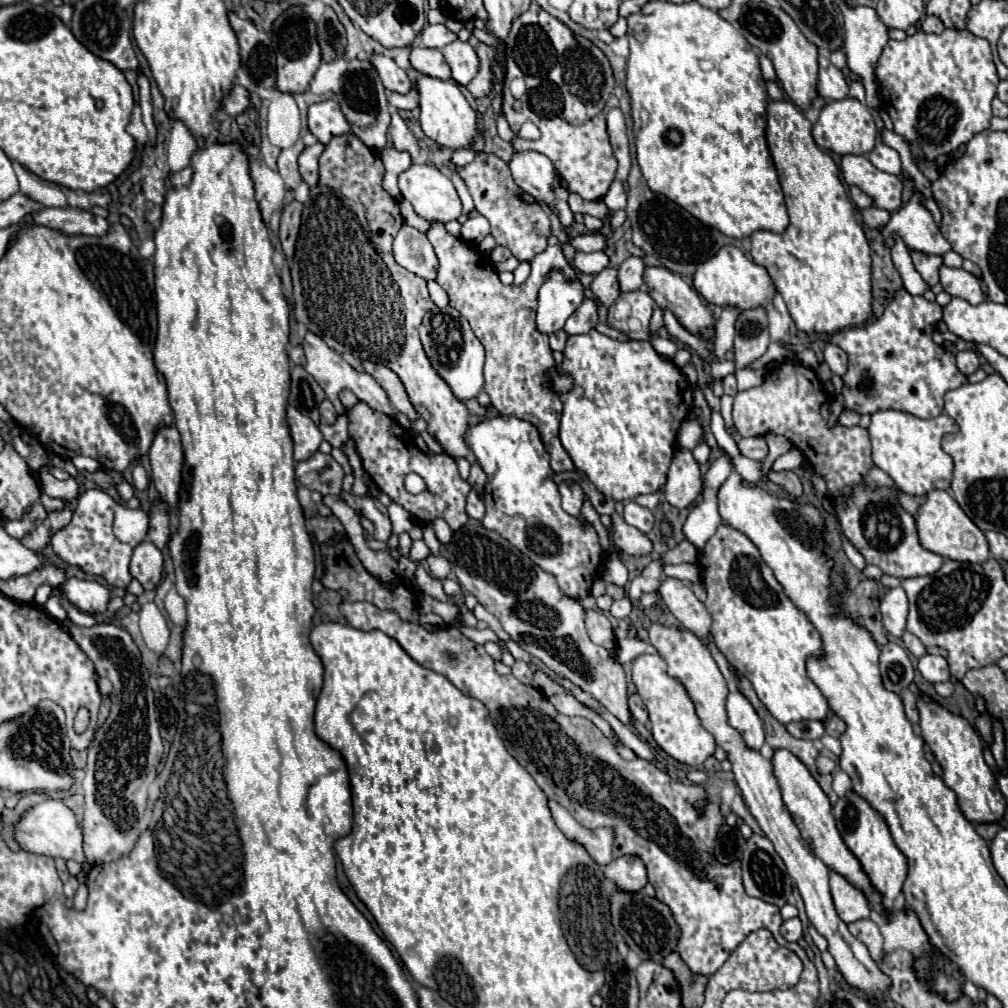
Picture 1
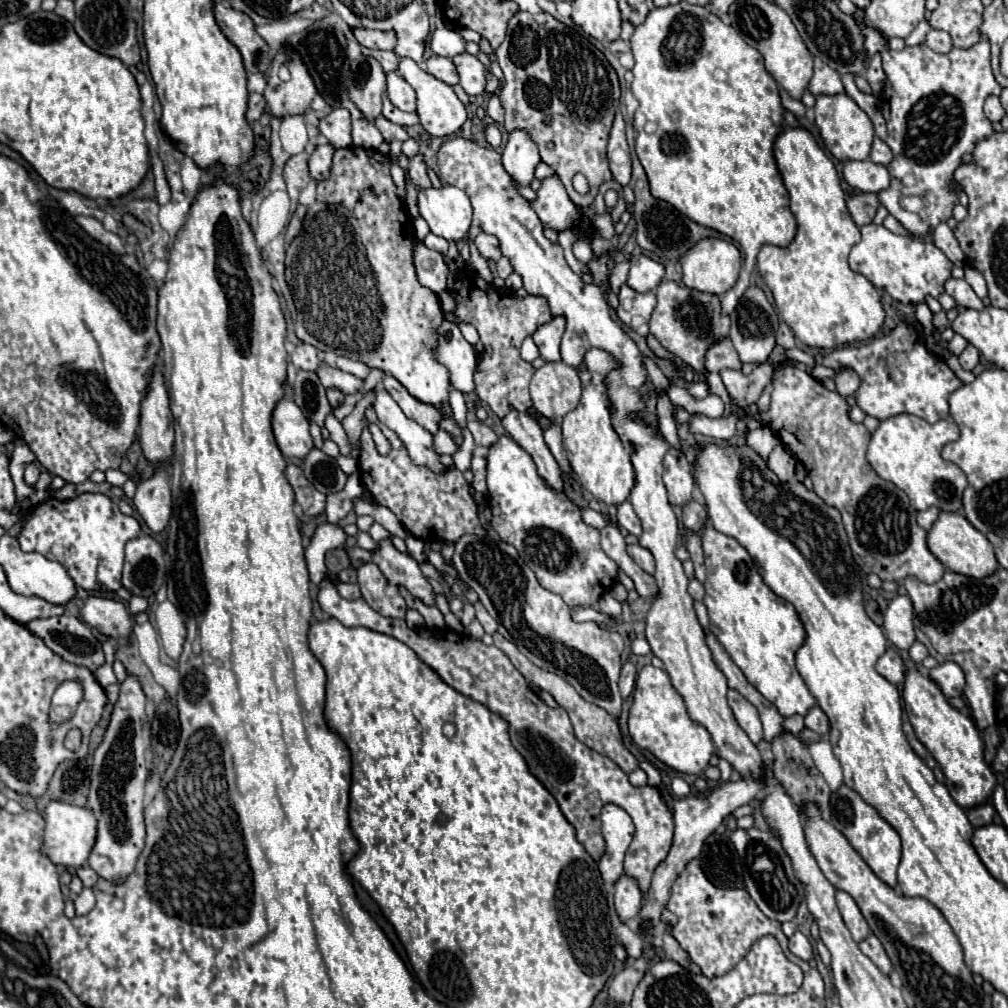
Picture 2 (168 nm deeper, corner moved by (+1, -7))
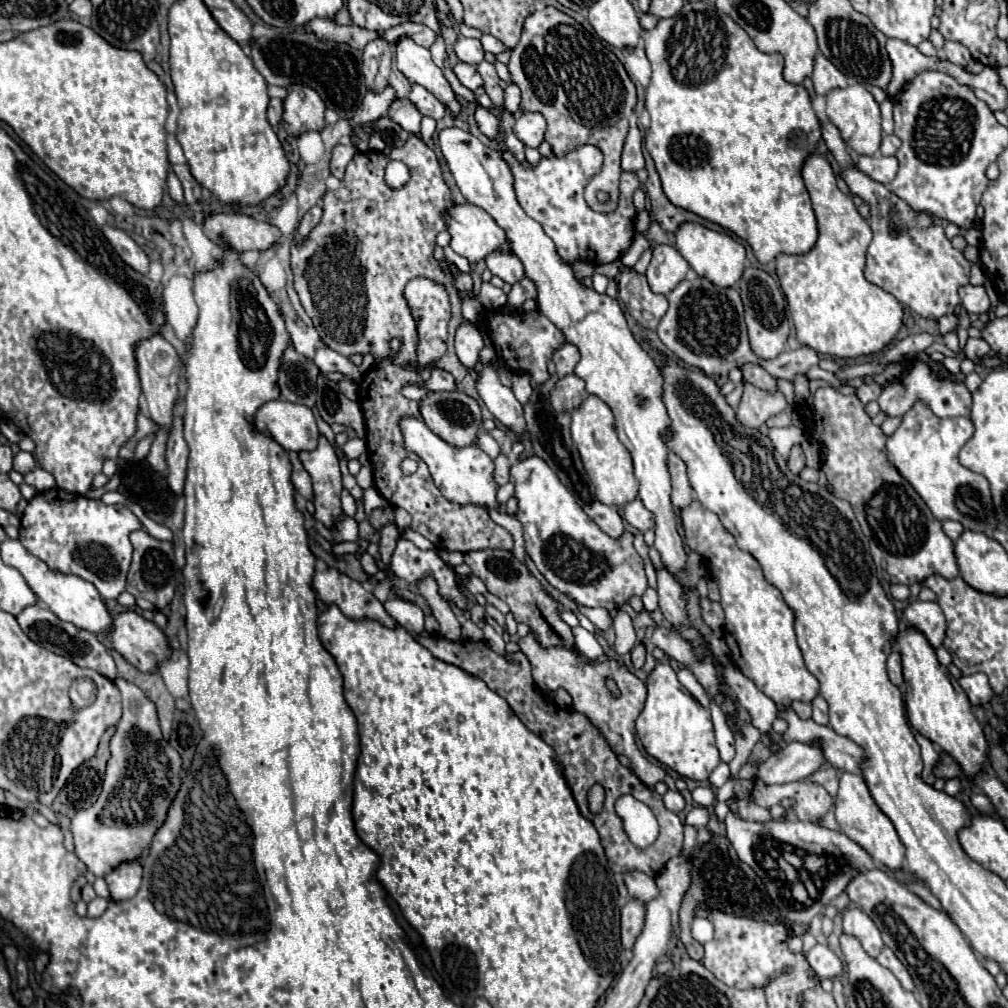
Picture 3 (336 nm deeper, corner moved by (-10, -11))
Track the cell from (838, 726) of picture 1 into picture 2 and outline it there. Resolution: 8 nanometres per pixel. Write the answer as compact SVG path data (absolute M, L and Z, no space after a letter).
M818 706L806 714L804 722L806 722L806 728L810 728L812 732L818 732L818 736L826 736L830 732L830 720Z

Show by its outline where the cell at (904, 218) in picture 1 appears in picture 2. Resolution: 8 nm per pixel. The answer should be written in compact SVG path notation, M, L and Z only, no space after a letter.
M986 38L970 48L952 48L946 54L934 52L924 44L906 46L900 52L884 50L882 68L886 72L886 82L878 106L888 126L886 144L890 146L894 160L888 166L892 178L890 188L878 192L878 198L912 236L926 240L932 228L952 216L952 206L958 202L958 196L948 190L948 180L952 180L954 170L960 166L960 156L972 152L982 138L988 138L994 132L992 122L982 112L982 106L986 102L986 96L998 96L1002 92L1002 86L994 80L990 68L990 44L986 42Z

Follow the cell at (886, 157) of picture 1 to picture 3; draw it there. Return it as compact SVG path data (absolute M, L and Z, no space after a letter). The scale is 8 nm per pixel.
M891 134L891 136L883 136L879 150L881 150L883 156L893 156L899 150L899 146L901 146L901 140L895 134Z

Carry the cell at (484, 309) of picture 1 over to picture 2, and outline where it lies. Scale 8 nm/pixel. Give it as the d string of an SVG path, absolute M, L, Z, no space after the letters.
M448 272L448 292L454 294L454 300L456 300L456 308L454 308L454 322L458 324L470 324L478 330L480 334L480 340L478 344L474 346L476 350L476 356L480 358L478 360L478 366L476 366L476 374L474 374L474 382L476 382L476 394L482 402L486 402L492 412L502 418L506 416L506 412L510 412L510 408L514 408L516 412L522 412L522 414L528 414L530 418L534 418L542 430L548 430L550 428L550 418L544 418L544 416L532 416L528 410L532 408L532 400L530 400L530 394L528 394L528 384L530 384L530 378L534 374L534 366L524 362L520 358L520 344L526 336L532 336L534 330L538 326L542 326L544 322L550 322L552 314L550 314L550 306L546 304L546 300L542 300L542 296L516 296L514 292L498 292L492 284L488 284L486 280L482 280L480 276L460 276L456 272Z

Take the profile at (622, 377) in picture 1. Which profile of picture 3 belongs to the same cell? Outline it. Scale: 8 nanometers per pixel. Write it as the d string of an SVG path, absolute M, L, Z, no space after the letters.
M587 396L577 408L573 408L573 422L571 422L573 442L581 454L583 466L589 478L595 484L597 498L607 506L625 506L627 502L637 498L637 478L633 476L633 464L627 448L621 448L617 440L617 432L613 428L613 412L603 400L597 396Z

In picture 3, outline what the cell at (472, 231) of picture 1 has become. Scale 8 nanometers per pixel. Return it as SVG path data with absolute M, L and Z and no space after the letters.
M493 252L485 258L485 262L487 262L487 268L507 284L515 284L521 278L525 278L525 268L515 254Z

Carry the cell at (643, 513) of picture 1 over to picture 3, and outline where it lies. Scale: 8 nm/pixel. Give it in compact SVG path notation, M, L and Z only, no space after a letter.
M635 498L633 502L629 502L629 504L625 506L623 518L625 518L633 528L637 528L637 530L641 530L641 532L647 532L647 530L651 530L651 528L655 526L653 514L641 504L639 498Z

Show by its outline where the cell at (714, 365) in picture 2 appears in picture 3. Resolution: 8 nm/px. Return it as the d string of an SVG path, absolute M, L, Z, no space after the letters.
M745 364L741 370L745 376L745 382L751 382L753 386L757 386L765 392L777 392L777 380L773 376L769 376L763 368L759 368L755 364Z

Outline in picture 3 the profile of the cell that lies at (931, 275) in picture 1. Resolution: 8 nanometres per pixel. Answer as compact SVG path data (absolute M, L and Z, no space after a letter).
M823 122L823 140L841 166L841 176L853 194L859 194L869 206L869 226L873 230L873 240L867 250L865 278L893 294L901 304L907 304L915 314L927 320L939 320L941 316L953 314L955 306L961 302L957 290L969 284L971 262L963 252L955 250L951 240L945 236L941 224L933 224L933 216L927 212L913 212L905 200L893 196L887 186L871 180L867 174L855 168L853 158L843 142L839 130L831 122Z

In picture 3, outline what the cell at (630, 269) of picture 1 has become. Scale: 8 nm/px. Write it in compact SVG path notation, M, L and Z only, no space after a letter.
M657 244L653 248L651 264L645 272L653 292L669 294L689 272L687 260L669 244Z

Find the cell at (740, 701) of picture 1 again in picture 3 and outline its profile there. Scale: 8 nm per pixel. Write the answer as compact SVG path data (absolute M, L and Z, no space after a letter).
M725 666L725 682L735 692L739 706L751 714L751 724L761 732L769 732L777 718L777 704L765 696L737 666Z

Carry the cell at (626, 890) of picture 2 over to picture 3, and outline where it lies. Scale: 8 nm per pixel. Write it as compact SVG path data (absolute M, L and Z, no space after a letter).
M629 900L621 910L621 944L633 948L635 938L641 934L645 918L645 906L639 900Z

